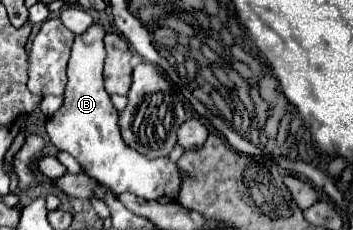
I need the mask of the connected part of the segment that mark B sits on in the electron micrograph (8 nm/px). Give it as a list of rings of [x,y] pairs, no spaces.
[[[92,25],[86,33],[78,35],[72,47],[72,57],[68,61],[68,85],[66,85],[66,93],[64,93],[64,105],[46,121],[46,135],[52,141],[52,145],[60,151],[70,153],[80,165],[84,165],[86,173],[98,181],[102,181],[104,185],[108,185],[114,193],[134,193],[142,199],[154,199],[160,203],[170,203],[176,201],[174,197],[180,191],[180,173],[176,163],[172,163],[168,157],[164,159],[146,159],[140,153],[136,153],[134,149],[126,147],[122,137],[120,137],[120,129],[118,129],[118,117],[116,117],[116,109],[110,101],[110,95],[104,89],[104,81],[102,81],[102,65],[104,65],[104,29],[102,25]]]

